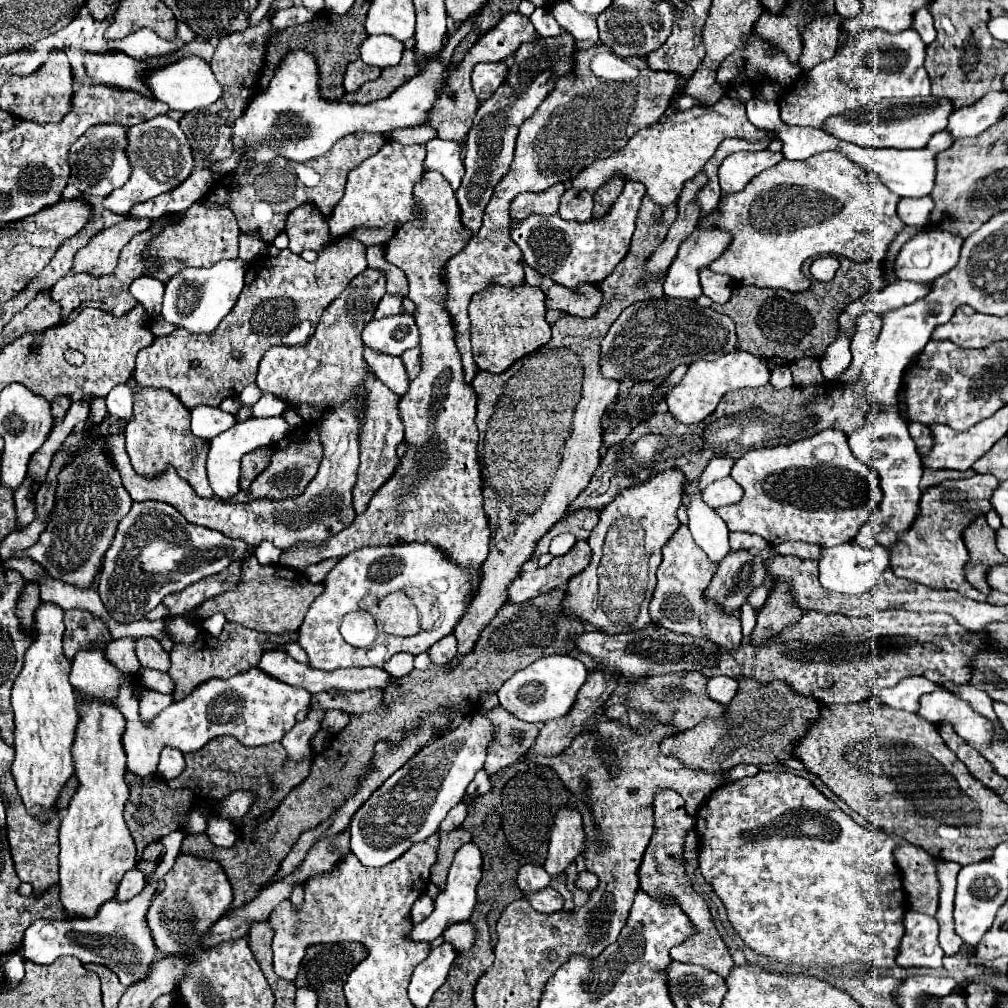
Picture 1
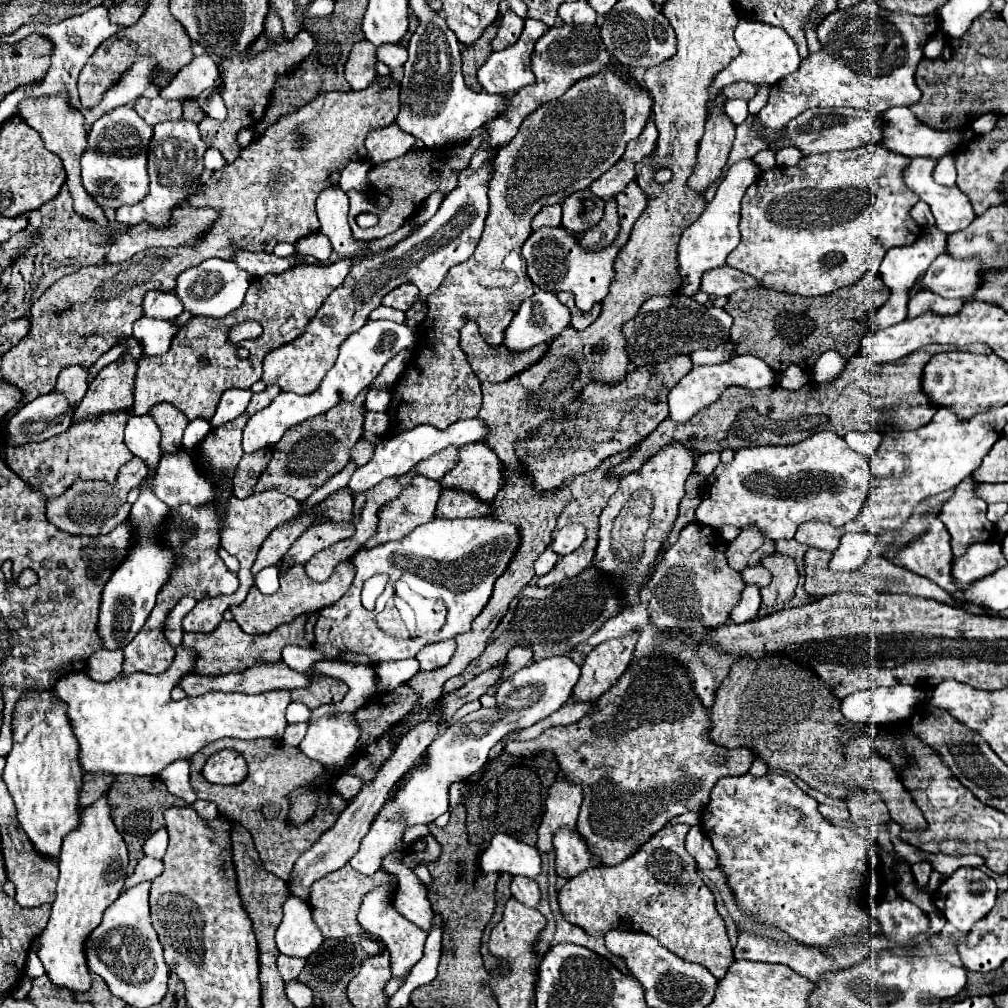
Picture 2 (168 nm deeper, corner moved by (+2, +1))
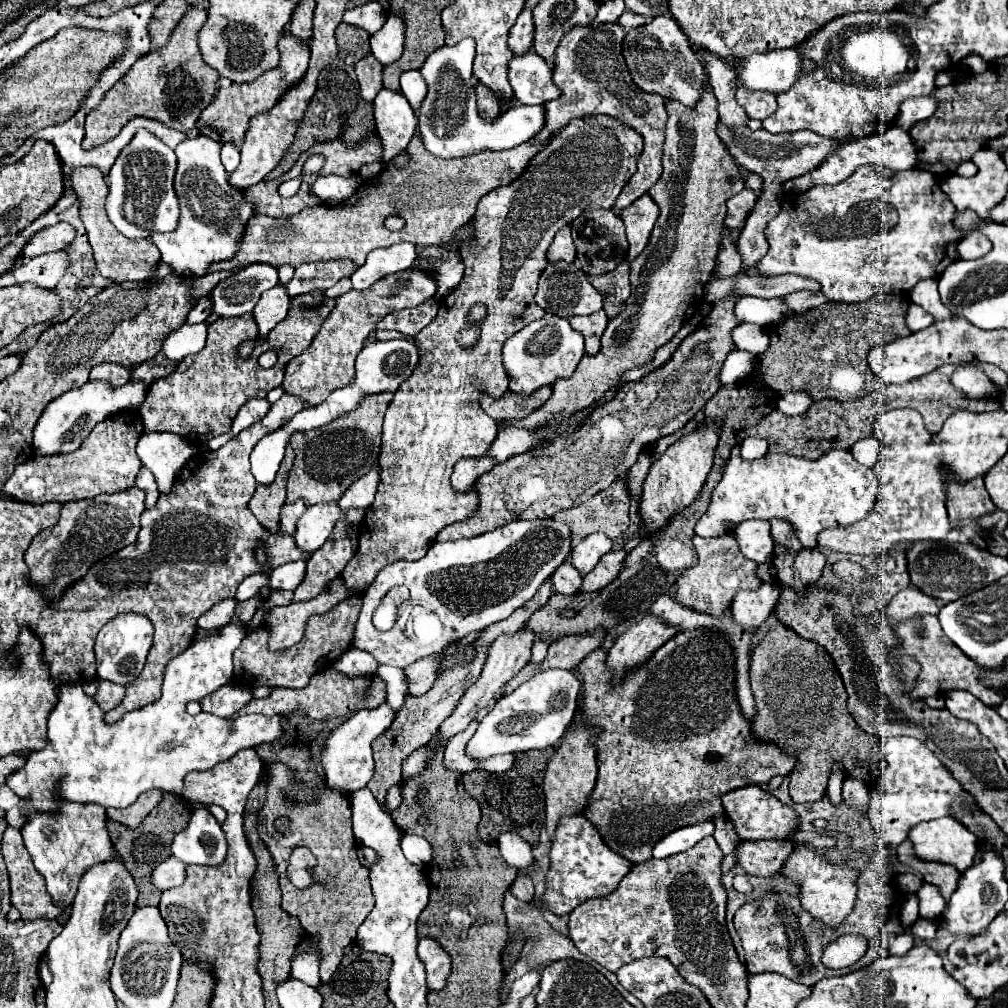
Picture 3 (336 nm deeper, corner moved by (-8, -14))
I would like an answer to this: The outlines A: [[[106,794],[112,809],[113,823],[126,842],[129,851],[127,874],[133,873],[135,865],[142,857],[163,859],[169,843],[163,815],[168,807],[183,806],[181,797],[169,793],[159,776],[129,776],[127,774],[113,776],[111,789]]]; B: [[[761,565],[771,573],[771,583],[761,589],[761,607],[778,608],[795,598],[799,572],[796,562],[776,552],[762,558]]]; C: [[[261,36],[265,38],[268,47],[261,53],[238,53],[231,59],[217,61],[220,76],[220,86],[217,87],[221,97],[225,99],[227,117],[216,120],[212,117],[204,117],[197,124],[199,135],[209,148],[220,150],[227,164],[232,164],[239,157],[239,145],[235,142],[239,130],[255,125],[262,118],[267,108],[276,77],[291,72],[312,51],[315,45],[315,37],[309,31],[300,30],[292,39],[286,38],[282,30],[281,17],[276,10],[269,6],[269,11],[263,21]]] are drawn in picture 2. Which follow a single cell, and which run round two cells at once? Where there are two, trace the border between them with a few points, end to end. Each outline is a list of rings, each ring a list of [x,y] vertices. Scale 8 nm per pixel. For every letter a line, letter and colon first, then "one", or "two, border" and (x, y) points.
A: two, border (164, 828), (156, 830), (142, 844), (144, 856)
B: one
C: one

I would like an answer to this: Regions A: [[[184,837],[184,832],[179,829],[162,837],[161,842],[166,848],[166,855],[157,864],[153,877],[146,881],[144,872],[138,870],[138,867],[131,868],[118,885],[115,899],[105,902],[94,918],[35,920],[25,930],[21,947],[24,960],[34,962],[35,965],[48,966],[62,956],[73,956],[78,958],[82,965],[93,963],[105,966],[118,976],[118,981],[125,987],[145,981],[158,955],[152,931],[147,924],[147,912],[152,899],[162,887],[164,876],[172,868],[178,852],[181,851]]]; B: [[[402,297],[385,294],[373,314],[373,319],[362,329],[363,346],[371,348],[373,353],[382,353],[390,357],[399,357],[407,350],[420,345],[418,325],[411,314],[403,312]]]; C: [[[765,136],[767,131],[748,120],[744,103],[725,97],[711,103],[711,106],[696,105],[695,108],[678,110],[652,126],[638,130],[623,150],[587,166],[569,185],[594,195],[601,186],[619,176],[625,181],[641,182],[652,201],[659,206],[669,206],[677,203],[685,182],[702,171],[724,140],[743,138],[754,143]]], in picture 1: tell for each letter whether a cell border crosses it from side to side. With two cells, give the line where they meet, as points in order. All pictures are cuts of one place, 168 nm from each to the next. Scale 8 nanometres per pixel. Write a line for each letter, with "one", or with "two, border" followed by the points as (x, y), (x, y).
A: two, border (147, 881), (143, 888), (128, 900), (120, 901), (115, 899)
B: two, border (403, 312), (388, 316), (373, 319)
C: one

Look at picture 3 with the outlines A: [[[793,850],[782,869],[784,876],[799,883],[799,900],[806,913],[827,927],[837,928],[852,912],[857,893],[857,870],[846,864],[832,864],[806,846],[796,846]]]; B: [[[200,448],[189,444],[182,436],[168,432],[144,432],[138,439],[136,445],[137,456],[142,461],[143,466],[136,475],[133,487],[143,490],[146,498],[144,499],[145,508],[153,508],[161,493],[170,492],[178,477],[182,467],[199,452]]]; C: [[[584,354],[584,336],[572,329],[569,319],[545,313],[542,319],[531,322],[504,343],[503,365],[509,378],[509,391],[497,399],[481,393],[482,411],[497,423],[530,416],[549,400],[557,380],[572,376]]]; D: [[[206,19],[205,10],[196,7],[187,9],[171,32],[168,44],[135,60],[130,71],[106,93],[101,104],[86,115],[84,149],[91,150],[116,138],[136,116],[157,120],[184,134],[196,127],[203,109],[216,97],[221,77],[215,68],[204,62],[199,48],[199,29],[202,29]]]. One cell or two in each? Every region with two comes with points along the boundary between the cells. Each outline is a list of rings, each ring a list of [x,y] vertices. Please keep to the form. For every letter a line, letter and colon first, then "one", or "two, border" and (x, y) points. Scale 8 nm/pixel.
A: one
B: two, border (143, 466), (154, 477), (160, 493)
C: two, border (551, 387), (544, 385), (529, 396), (509, 391)
D: one

